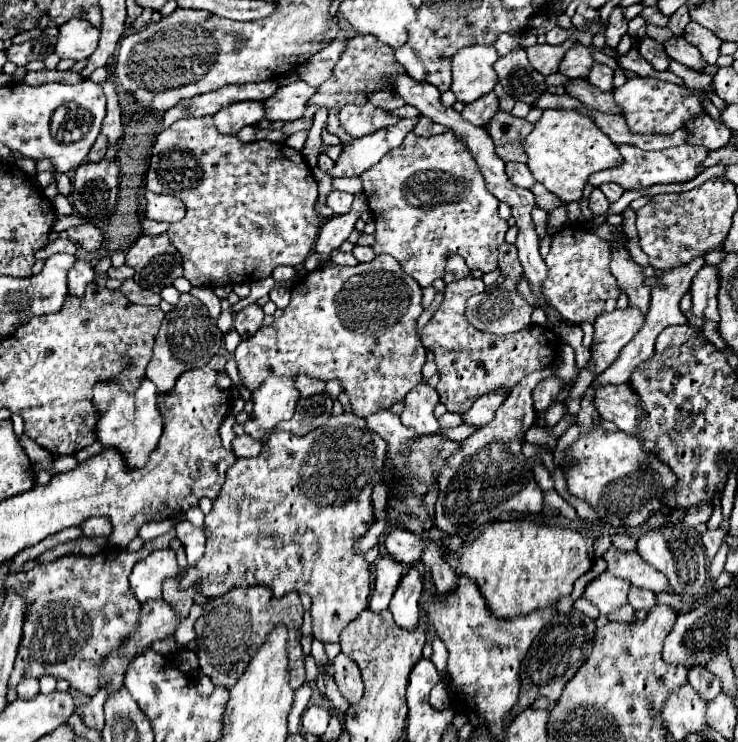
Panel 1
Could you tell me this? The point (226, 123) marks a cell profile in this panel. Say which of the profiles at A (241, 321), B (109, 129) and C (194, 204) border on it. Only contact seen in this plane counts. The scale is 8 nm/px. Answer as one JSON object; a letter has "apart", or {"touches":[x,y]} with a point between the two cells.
{"A":"apart","B":"apart","C":{"touches":[219,130]}}

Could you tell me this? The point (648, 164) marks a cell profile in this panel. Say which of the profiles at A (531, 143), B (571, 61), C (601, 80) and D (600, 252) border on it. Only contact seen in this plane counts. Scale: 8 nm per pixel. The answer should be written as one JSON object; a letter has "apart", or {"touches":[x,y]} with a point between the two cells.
{"A":{"touches":[610,167]},"B":"apart","C":"apart","D":"apart"}

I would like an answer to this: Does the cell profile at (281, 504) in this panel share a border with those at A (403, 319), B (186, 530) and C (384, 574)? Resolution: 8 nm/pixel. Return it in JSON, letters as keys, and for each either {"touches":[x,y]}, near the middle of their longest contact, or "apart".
{"A":{"touches":[358,415]},"B":{"touches":[204,548]},"C":{"touches":[368,598]}}

